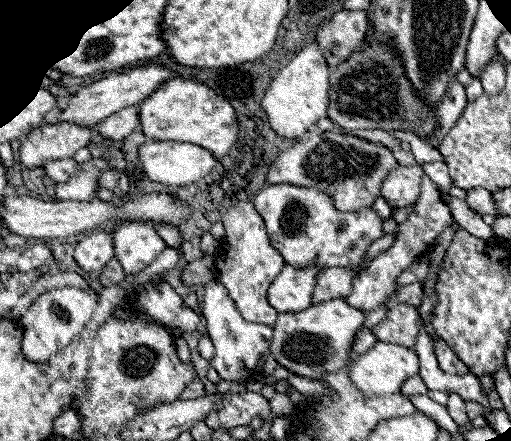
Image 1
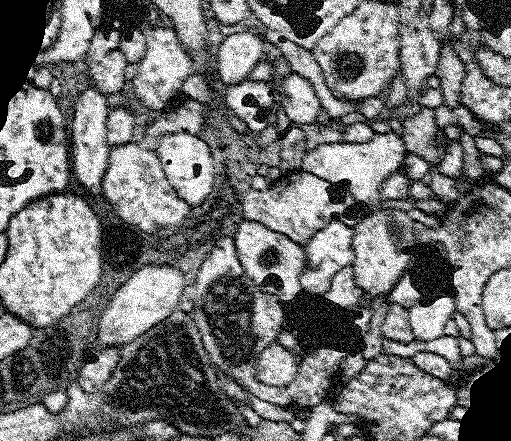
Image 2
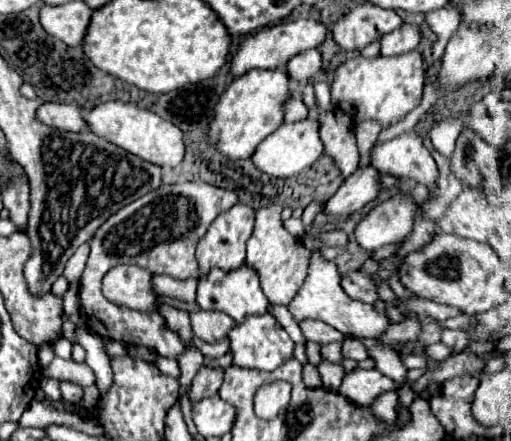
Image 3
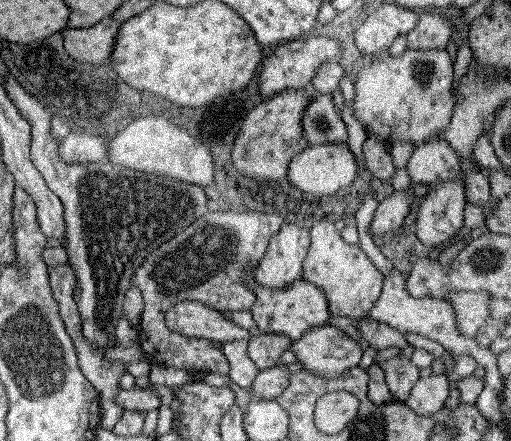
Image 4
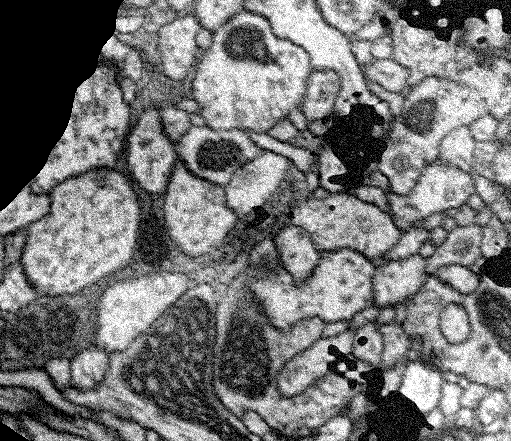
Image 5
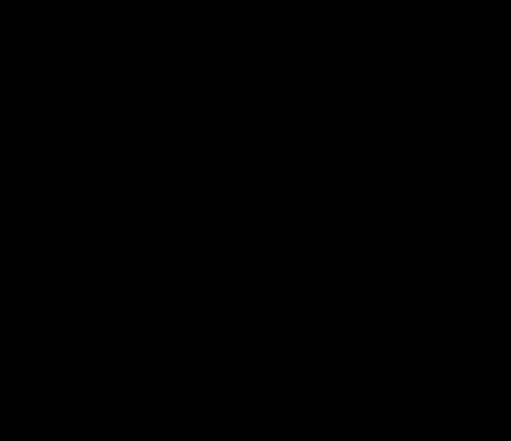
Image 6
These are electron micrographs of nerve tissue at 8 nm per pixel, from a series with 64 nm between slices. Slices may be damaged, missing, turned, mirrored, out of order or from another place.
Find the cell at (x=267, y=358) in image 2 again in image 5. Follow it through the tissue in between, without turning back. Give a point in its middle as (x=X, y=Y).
(x=300, y=372)

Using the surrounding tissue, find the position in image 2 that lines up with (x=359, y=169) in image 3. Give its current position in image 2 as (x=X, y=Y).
(x=235, y=106)

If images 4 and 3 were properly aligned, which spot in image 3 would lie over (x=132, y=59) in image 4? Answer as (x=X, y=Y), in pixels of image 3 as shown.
(x=95, y=45)

